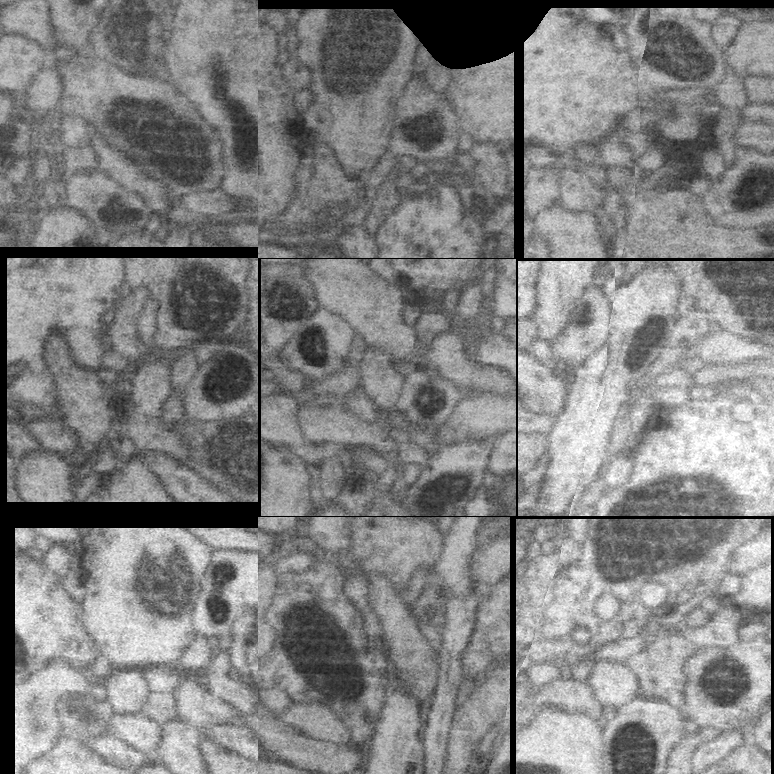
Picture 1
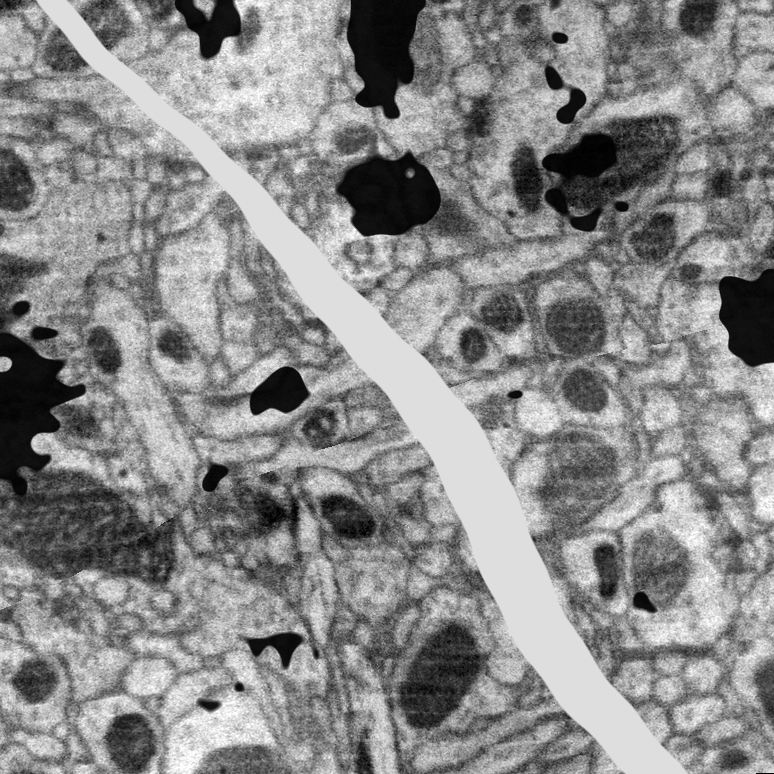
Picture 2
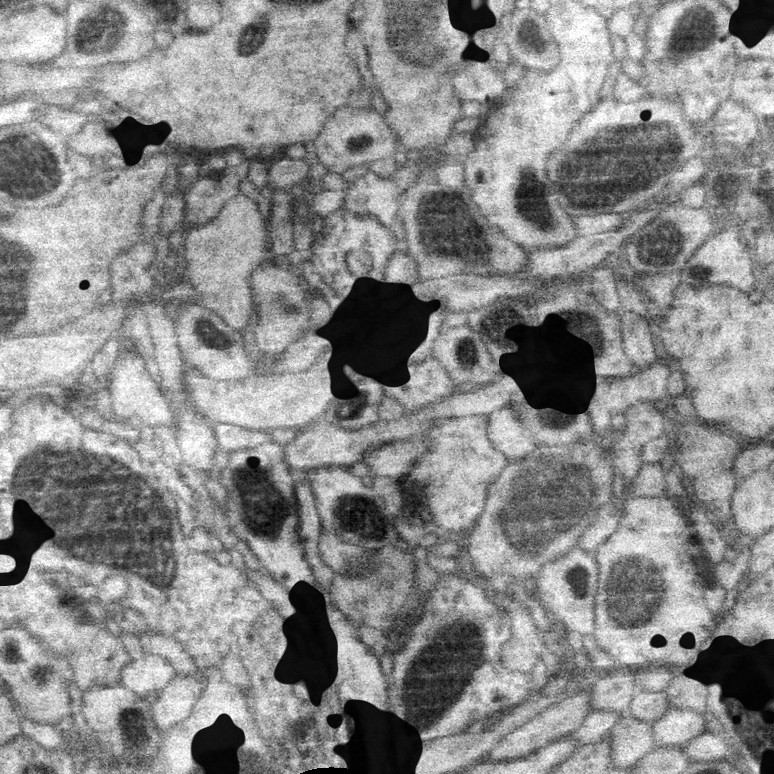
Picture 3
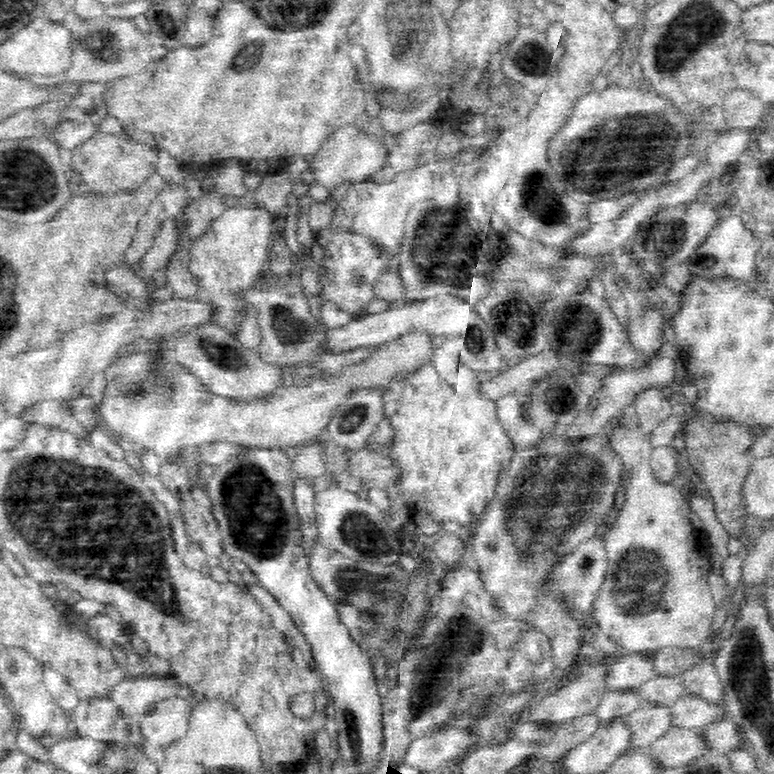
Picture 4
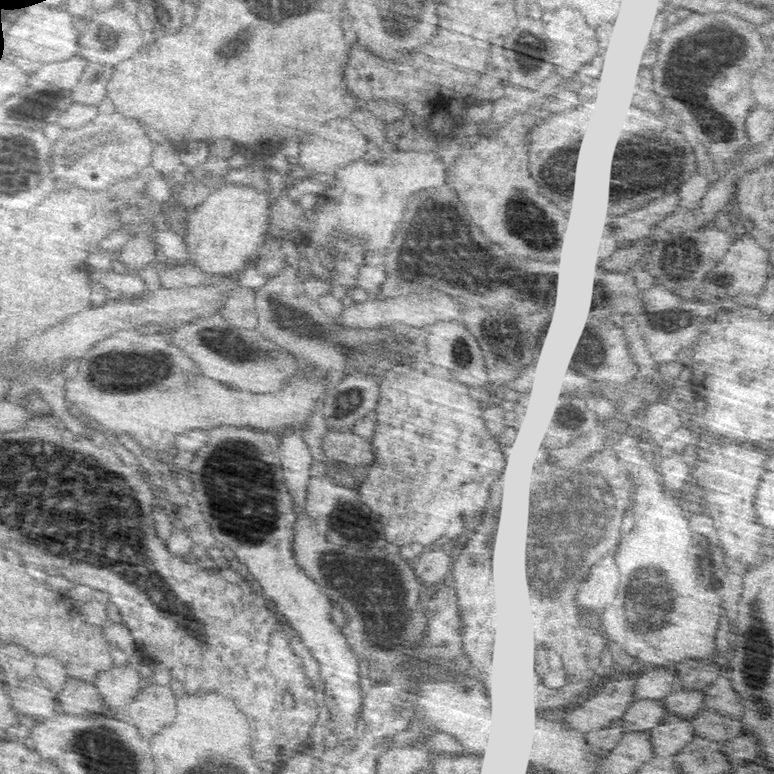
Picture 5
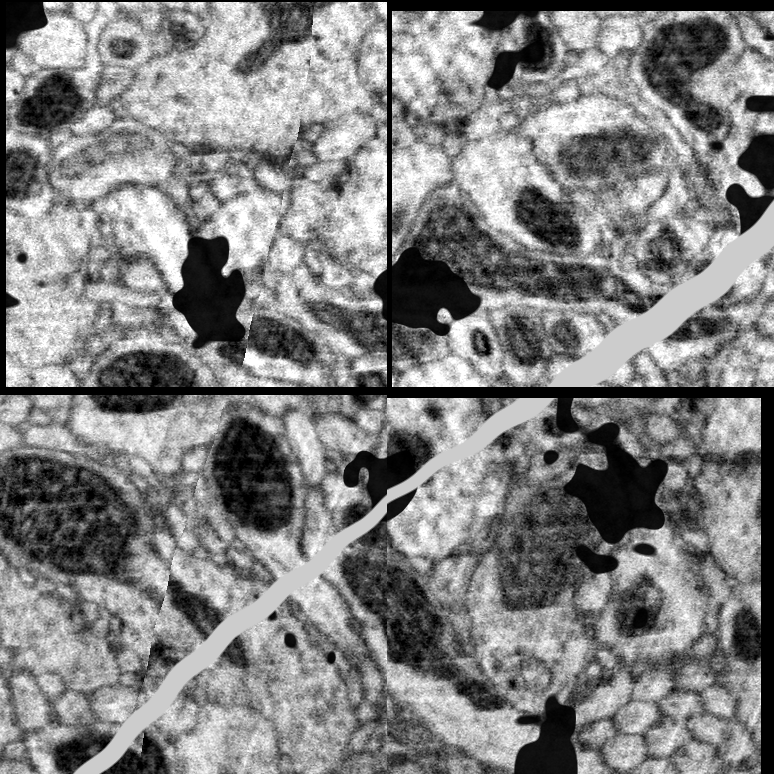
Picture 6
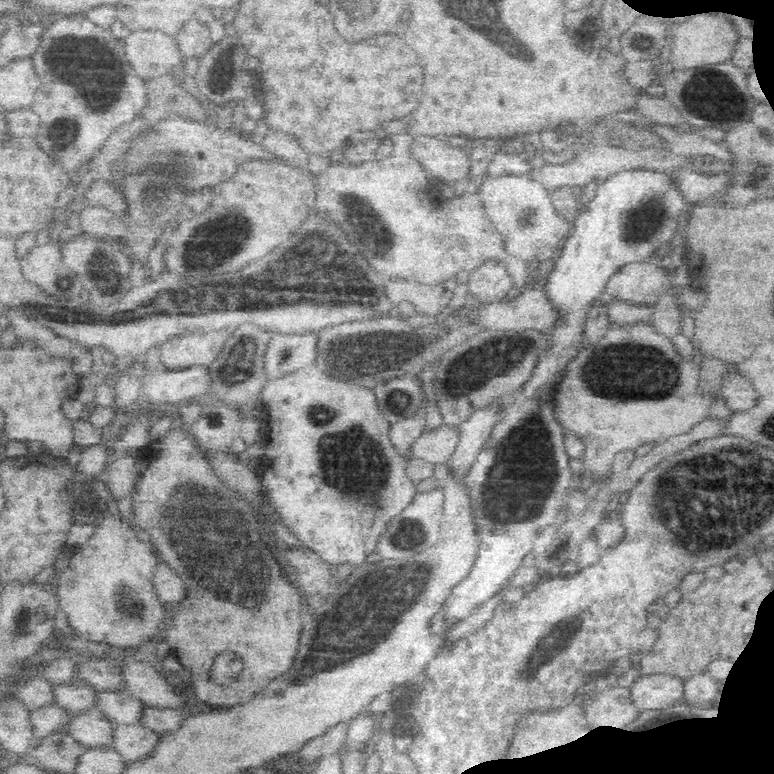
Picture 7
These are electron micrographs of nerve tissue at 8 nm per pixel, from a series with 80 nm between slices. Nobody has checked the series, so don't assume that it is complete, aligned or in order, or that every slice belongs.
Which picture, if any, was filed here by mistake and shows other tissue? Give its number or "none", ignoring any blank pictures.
none

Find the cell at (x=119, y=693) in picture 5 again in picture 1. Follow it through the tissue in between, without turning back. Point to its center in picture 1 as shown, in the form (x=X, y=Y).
(x=613, y=684)

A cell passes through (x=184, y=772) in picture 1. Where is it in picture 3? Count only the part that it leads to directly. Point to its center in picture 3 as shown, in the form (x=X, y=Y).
(x=630, y=741)

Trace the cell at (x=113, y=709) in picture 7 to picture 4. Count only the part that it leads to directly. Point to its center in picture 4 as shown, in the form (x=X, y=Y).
(x=613, y=704)

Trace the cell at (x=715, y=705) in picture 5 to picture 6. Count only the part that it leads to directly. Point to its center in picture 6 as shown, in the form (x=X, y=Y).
(x=716, y=700)

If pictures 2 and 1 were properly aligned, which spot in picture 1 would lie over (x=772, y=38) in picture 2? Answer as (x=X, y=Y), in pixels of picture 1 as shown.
(x=7, y=22)

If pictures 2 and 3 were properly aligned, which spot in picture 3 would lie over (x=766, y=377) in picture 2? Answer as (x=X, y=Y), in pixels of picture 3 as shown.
(x=746, y=387)

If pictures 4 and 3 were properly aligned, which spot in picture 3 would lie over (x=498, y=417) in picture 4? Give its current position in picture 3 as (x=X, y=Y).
(x=495, y=431)

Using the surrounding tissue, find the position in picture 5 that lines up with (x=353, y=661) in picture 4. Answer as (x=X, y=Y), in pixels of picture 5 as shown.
(x=337, y=644)

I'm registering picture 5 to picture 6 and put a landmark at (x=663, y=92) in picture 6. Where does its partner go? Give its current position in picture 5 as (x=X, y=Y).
(x=683, y=106)

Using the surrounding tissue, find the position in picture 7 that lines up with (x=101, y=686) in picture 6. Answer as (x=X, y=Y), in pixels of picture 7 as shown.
(x=663, y=673)

